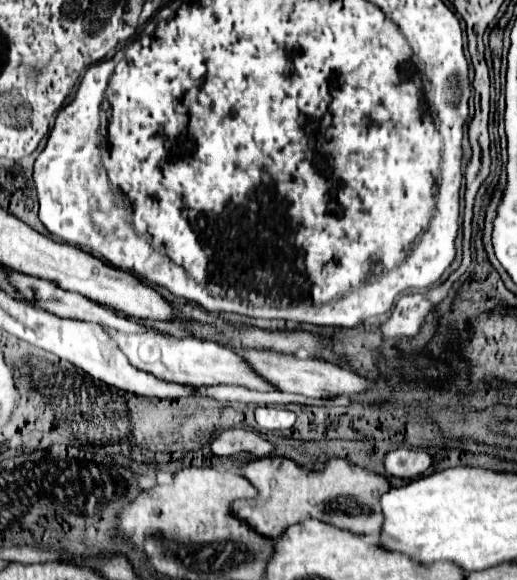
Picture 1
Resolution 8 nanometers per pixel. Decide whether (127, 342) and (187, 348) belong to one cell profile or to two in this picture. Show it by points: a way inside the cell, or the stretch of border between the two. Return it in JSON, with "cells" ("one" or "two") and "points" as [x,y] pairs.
{"cells":"one","points":[[165,348]]}

